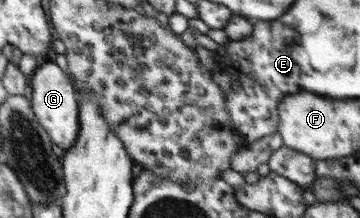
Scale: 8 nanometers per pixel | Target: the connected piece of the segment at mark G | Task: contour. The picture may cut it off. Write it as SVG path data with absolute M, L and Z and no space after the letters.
M52 59L39 66L28 77L28 96L37 121L43 126L51 141L63 151L67 151L77 139L80 125L78 123L78 106L72 79Z

